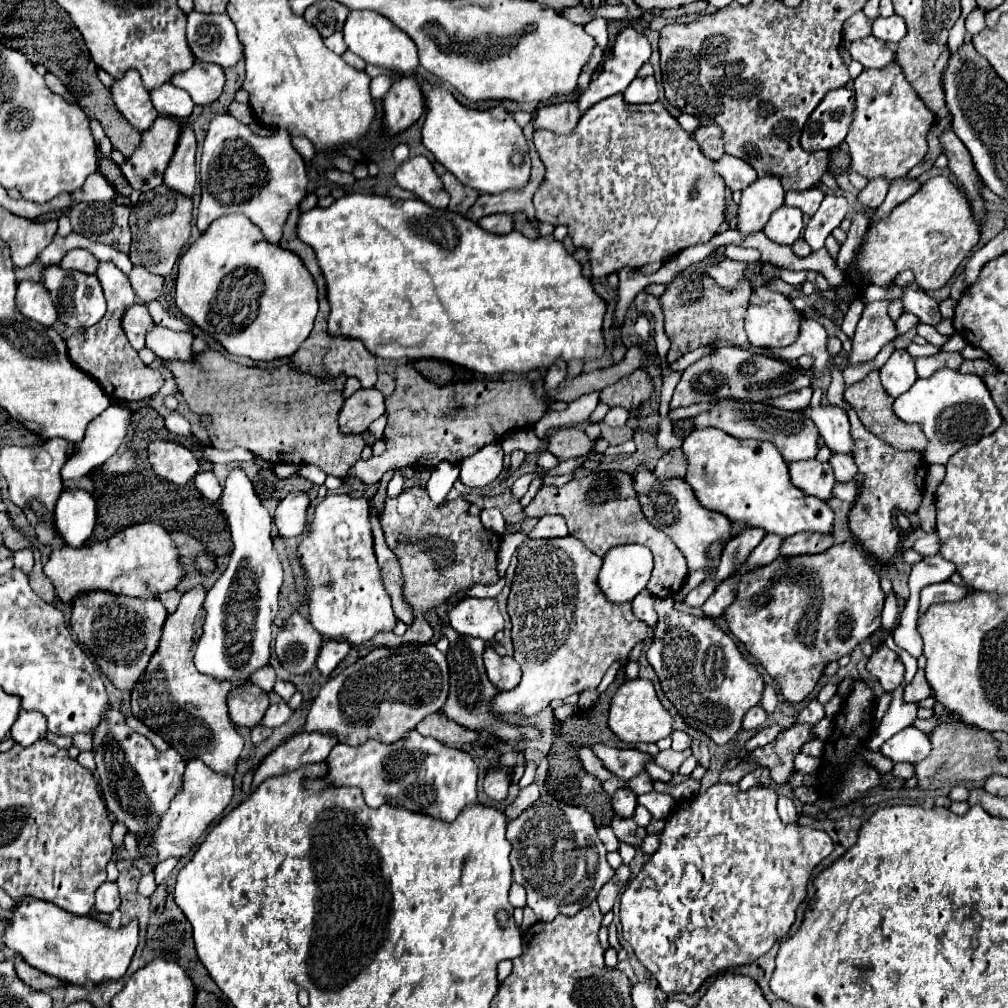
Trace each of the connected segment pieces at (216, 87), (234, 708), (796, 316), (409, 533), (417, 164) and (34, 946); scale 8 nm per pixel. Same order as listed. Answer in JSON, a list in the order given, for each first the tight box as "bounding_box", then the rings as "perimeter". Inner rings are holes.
[{"bounding_box":[170,61,224,105],"perimeter":[[[196,61],[190,69],[172,75],[170,83],[188,91],[196,105],[214,103],[224,87],[224,69],[214,63]]]},{"bounding_box":[228,683,268,727],"perimeter":[[[250,683],[244,689],[232,689],[228,693],[228,713],[234,725],[256,727],[268,709],[268,693],[264,693],[258,685]]]},{"bounding_box":[744,287,800,347],"perimeter":[[[760,287],[752,291],[750,305],[744,315],[748,341],[754,347],[788,347],[800,335],[800,313],[792,307],[790,299],[782,293],[776,293],[768,287]]]},{"bounding_box":[351,487,502,650],"perimeter":[[[424,487],[404,489],[396,499],[386,499],[386,507],[384,507],[384,513],[382,513],[382,521],[380,521],[380,523],[382,523],[382,529],[384,529],[384,535],[386,535],[386,543],[388,543],[388,545],[390,545],[390,549],[396,553],[396,557],[398,557],[398,561],[400,561],[400,565],[402,565],[404,597],[406,597],[406,601],[412,605],[416,619],[414,619],[414,625],[412,625],[412,627],[408,627],[406,633],[401,637],[396,636],[393,632],[379,632],[373,639],[358,648],[351,645],[357,650],[365,647],[371,649],[372,646],[374,648],[380,646],[395,648],[396,645],[400,646],[412,643],[423,645],[424,643],[428,643],[428,641],[432,639],[432,633],[434,633],[434,631],[432,631],[432,627],[430,627],[430,625],[426,623],[426,619],[424,619],[424,615],[428,613],[428,609],[432,609],[432,607],[436,607],[436,605],[440,605],[440,603],[446,603],[446,599],[448,599],[450,595],[454,595],[454,593],[458,593],[458,591],[462,591],[462,589],[466,589],[466,587],[472,587],[472,585],[476,585],[476,583],[496,583],[496,581],[498,581],[498,573],[496,573],[496,553],[498,553],[500,543],[502,543],[502,537],[500,537],[500,535],[496,535],[496,533],[492,533],[492,531],[486,531],[486,529],[484,529],[484,525],[482,525],[482,521],[480,521],[480,517],[472,517],[472,515],[468,513],[468,501],[464,501],[464,499],[454,499],[454,501],[446,501],[444,505],[434,505],[434,503],[430,501],[430,497],[428,497],[428,493],[426,493],[426,489],[424,489]]]},{"bounding_box":[396,157,448,207],"perimeter":[[[410,157],[396,169],[396,181],[402,189],[414,193],[418,199],[432,207],[448,207],[448,193],[440,177],[434,173],[426,157]]]},{"bounding_box":[2,897,138,985],"perimeter":[[[24,897],[14,905],[2,941],[8,949],[16,951],[28,965],[66,983],[82,985],[86,981],[116,981],[126,973],[132,961],[134,949],[138,945],[138,923],[130,921],[120,929],[110,929],[94,917],[74,915],[48,901]]]}]

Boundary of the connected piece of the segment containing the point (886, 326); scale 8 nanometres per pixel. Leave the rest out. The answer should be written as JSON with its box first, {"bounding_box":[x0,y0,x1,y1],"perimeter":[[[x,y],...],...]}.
{"bounding_box":[848,301,896,367],"perimeter":[[[874,301],[866,305],[856,327],[852,351],[848,355],[850,367],[872,361],[886,343],[896,339],[894,321],[888,317],[888,303],[890,301]]]}

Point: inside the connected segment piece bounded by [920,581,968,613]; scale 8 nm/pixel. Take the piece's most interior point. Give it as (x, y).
(946, 591)

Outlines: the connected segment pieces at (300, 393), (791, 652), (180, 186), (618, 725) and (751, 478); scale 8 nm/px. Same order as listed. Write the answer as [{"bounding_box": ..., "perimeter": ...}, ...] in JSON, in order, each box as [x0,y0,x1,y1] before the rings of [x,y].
[{"bounding_box":[164,349,362,479],"perimeter":[[[214,349],[194,355],[194,363],[164,361],[164,365],[174,375],[188,409],[212,419],[208,437],[216,449],[244,447],[270,463],[312,463],[340,479],[360,461],[362,435],[344,435],[338,429],[338,413],[344,405],[344,375],[334,381],[322,381],[296,373],[288,365],[280,369],[242,367]]]},{"bounding_box":[724,541,884,703],"perimeter":[[[844,541],[816,555],[798,555],[788,559],[778,555],[772,563],[746,571],[736,583],[732,605],[724,609],[724,619],[748,653],[754,655],[766,673],[780,685],[784,699],[788,703],[800,703],[812,693],[828,663],[852,653],[856,645],[880,627],[882,605],[884,591],[880,589],[880,577],[874,563],[864,549],[856,545],[856,541]]]},{"bounding_box":[164,123,196,197],"perimeter":[[[180,123],[180,141],[176,145],[176,153],[172,155],[172,161],[168,163],[168,169],[164,173],[164,183],[182,193],[192,197],[194,185],[196,185],[196,165],[194,165],[194,155],[196,155],[196,135],[190,127],[190,123]]]},{"bounding_box":[608,679,672,743],"perimeter":[[[634,679],[634,681],[626,681],[614,693],[612,703],[610,703],[608,727],[624,743],[640,743],[640,741],[656,743],[656,741],[664,739],[664,737],[668,737],[672,733],[672,717],[664,709],[664,705],[658,701],[652,681],[648,681],[648,679]]]},{"bounding_box":[682,429,834,537],"perimeter":[[[692,429],[682,441],[688,459],[686,481],[692,485],[698,501],[712,511],[726,515],[730,521],[744,521],[766,533],[790,537],[802,531],[830,533],[834,513],[818,497],[806,495],[792,485],[788,463],[776,445],[760,439],[736,439],[722,429]]]}]

